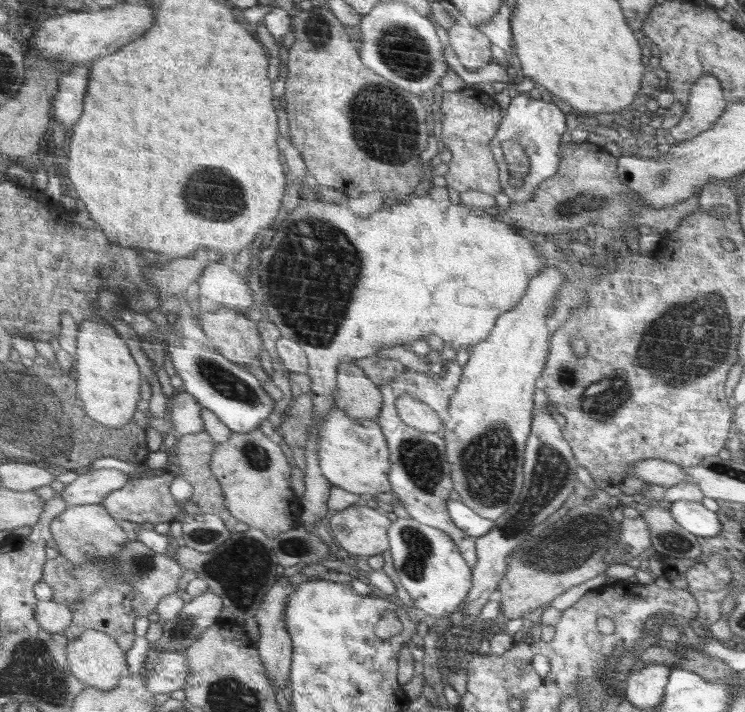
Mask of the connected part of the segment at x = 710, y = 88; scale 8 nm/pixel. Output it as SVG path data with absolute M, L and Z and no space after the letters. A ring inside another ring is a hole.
M710 74L701 76L692 87L682 120L669 133L676 143L694 140L719 122L728 105L720 80Z

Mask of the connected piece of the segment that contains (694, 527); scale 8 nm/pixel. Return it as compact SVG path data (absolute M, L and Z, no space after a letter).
M677 500L667 505L672 518L688 532L697 537L711 537L723 528L718 513L706 509L700 502Z

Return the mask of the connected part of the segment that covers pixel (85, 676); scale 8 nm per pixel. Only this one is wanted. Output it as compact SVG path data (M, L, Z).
M88 631L79 640L72 641L66 647L68 657L71 658L69 662L72 664L72 673L83 680L88 687L109 691L118 686L120 679L130 675L126 649L106 632Z

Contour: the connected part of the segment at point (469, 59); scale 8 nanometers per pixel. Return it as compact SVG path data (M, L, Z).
M460 22L449 28L447 33L450 48L466 70L484 68L493 60L491 40L476 27Z

